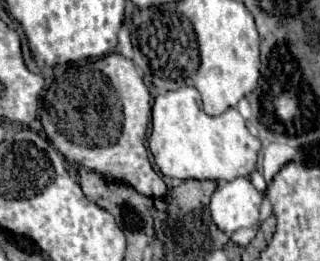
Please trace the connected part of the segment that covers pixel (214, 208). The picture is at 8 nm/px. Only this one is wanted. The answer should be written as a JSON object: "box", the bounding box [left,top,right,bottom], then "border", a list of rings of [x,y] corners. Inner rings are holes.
{"box":[209,177,263,233],"border":[[[237,177],[229,183],[219,183],[209,205],[213,223],[225,233],[249,229],[259,221],[261,201],[263,195],[251,185],[247,177]]]}

